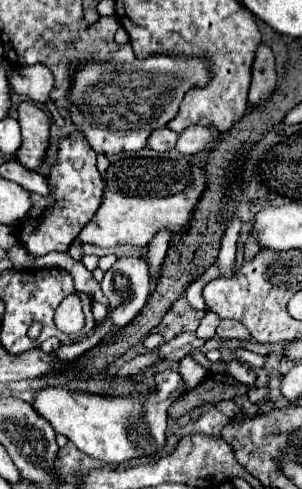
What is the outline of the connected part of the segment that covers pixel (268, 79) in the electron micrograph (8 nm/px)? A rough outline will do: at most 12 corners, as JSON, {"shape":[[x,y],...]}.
{"shape":[[260,44],[252,64],[248,104],[268,98],[276,86],[270,46]]}

